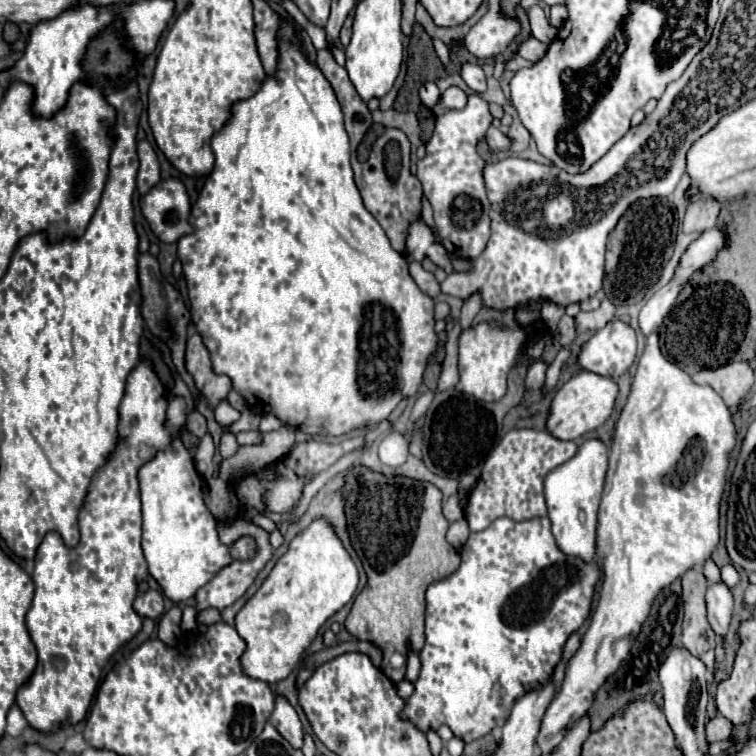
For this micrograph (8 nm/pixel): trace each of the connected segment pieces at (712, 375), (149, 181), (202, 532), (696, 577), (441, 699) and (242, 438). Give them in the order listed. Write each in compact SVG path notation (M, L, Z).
M729 361L727 365L719 367L719 369L703 369L699 375L693 377L693 381L695 383L709 383L709 387L713 387L729 407L737 407L745 399L749 389L753 387L753 377L755 375L753 375L753 369L749 367L749 363L745 363L745 361Z
M139 141L137 143L137 153L139 153L139 173L137 173L137 189L139 193L145 195L145 191L149 191L149 187L155 187L159 183L159 161L157 161L157 153L153 151L149 141Z
M177 439L169 449L157 451L157 455L139 469L139 481L141 481L141 499L143 499L141 547L149 565L149 573L161 585L163 593L171 601L179 603L191 599L197 593L197 589L201 589L205 583L209 583L215 577L215 573L219 573L223 567L233 563L229 547L219 541L217 521L203 501L203 477L197 473L191 453L183 447L181 439Z
M693 567L683 577L683 647L689 647L693 655L697 655L709 671L715 667L715 635L713 629L707 623L707 611L705 611L705 591L709 587L703 569Z
M547 517L521 523L497 519L485 531L471 533L461 549L459 569L427 589L427 641L419 653L421 673L413 695L405 701L401 719L413 723L421 733L447 725L463 743L503 727L513 703L529 689L549 681L565 639L583 627L591 611L599 577L595 561L581 563L581 559L569 559L557 551Z
M241 431L237 433L237 443L239 445L257 445L261 443L261 433L259 431Z

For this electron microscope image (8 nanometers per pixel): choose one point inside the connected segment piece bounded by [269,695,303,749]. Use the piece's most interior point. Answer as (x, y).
(284, 717)

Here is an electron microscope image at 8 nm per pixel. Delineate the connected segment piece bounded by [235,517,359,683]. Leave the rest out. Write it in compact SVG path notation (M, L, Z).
M317 517L293 537L269 577L235 617L235 629L247 641L247 651L241 657L243 671L267 683L285 679L297 667L325 621L353 599L357 585L357 565L345 551L333 525L325 517Z

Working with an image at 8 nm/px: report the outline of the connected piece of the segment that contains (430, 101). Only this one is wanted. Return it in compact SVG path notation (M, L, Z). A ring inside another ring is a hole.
M427 81L427 83L419 89L419 97L421 97L421 103L423 103L425 107L433 109L435 103L439 101L441 93L439 93L439 89L437 89L437 85L435 85L433 81Z

